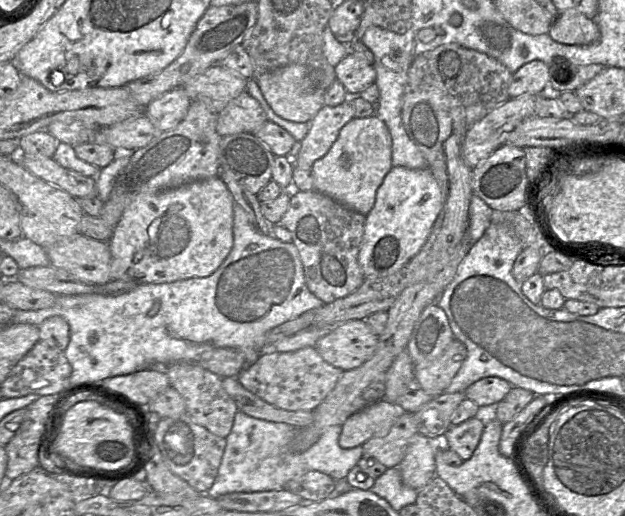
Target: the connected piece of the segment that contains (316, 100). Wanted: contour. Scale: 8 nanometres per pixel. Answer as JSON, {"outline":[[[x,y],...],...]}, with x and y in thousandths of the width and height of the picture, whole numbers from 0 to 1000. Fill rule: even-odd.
{"outline":[[[461,126],[410,149],[411,163],[435,213],[450,229],[475,238],[496,238],[518,205],[520,178],[502,169],[490,132]]]}

